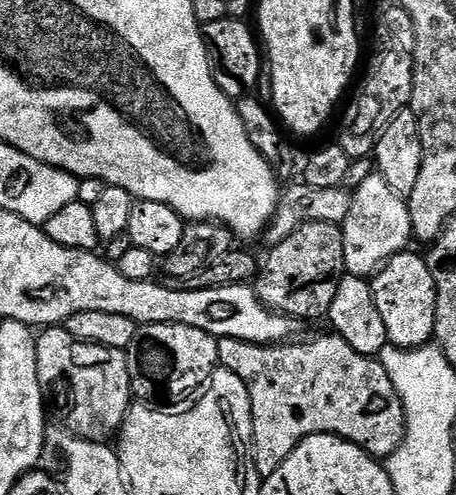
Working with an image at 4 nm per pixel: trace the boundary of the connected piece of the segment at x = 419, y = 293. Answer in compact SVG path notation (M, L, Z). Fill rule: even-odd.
M411 253L393 256L370 279L377 312L381 312L381 320L385 320L388 343L402 350L428 345L435 336L437 316L437 284L433 280L433 272L429 272L429 264L422 253Z

